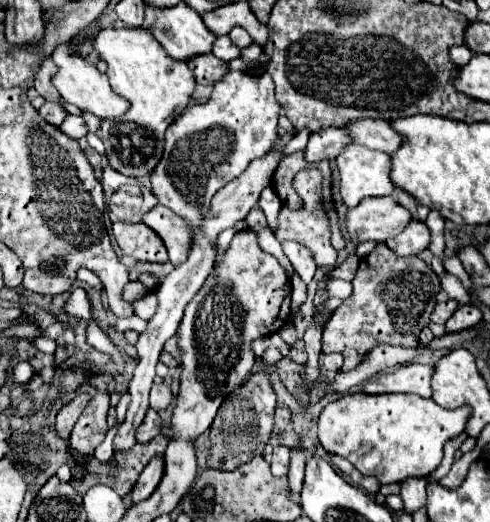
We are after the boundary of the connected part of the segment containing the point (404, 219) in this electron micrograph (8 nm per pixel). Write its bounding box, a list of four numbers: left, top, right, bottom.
[346,196,412,244]

